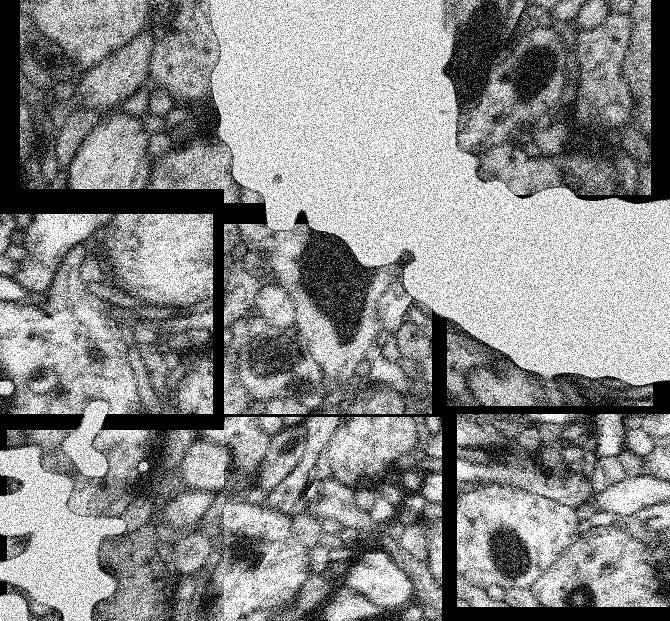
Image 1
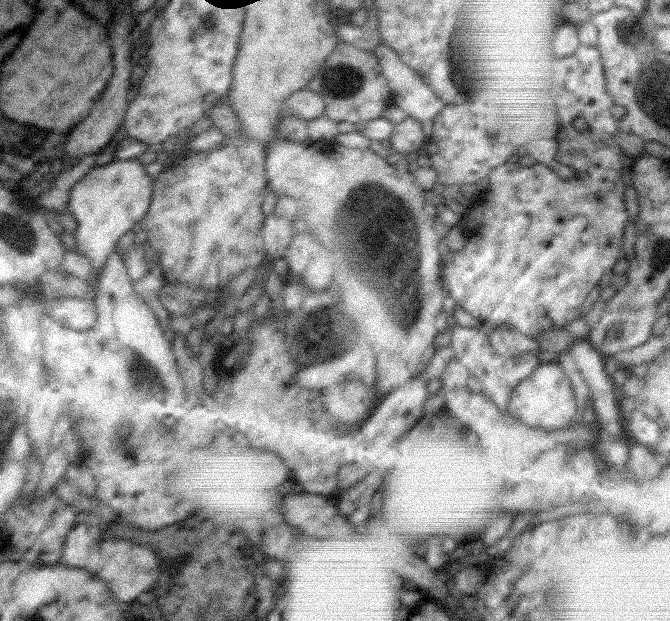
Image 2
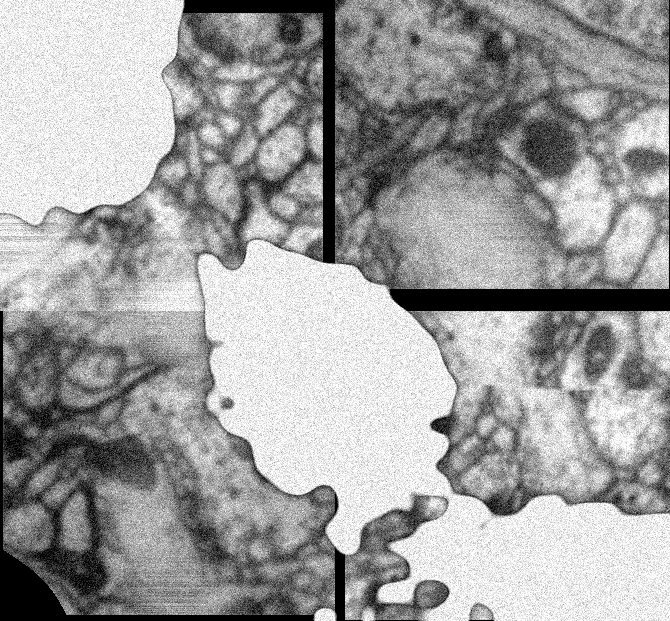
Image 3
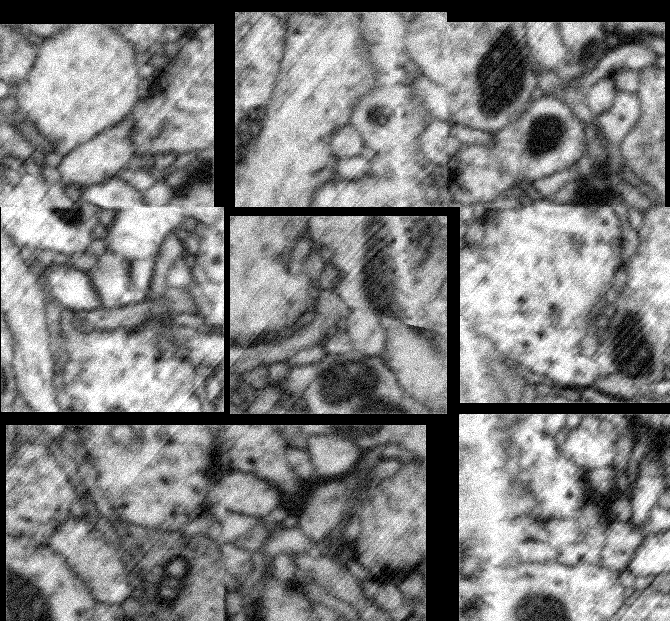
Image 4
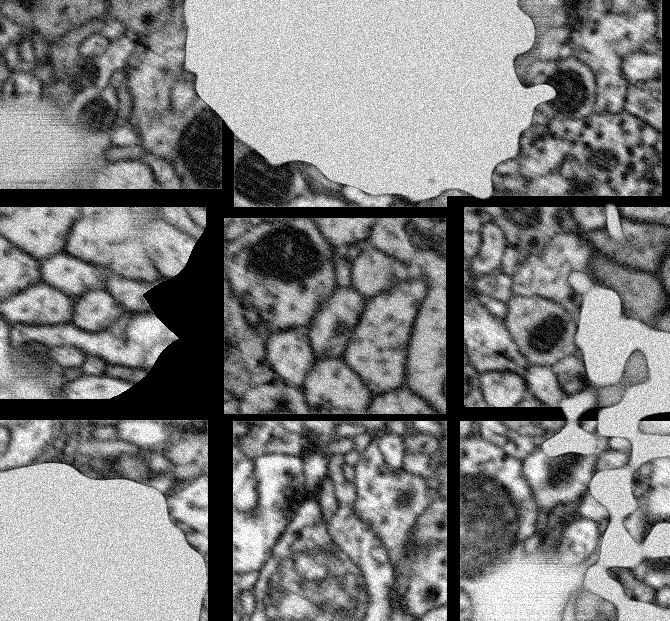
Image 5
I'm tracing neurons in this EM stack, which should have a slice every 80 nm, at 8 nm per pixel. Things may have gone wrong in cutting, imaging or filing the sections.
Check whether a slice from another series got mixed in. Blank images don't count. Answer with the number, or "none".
5

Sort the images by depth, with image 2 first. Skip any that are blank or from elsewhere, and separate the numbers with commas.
2, 1, 4, 3

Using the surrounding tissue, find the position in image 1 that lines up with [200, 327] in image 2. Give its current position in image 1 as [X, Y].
[159, 321]

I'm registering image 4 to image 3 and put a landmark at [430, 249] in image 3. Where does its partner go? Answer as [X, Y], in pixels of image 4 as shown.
[281, 285]

